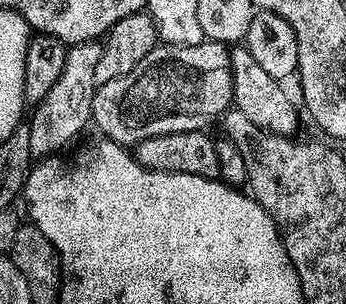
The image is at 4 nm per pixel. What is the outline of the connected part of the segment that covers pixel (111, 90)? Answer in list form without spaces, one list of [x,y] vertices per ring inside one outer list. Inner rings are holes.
[[[206,39],[194,46],[161,43],[130,74],[97,87],[91,123],[100,127],[101,137],[134,146],[154,134],[201,130],[211,116],[223,117],[233,104],[232,63],[225,45]]]

